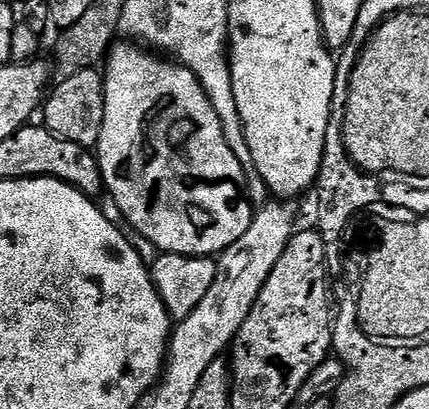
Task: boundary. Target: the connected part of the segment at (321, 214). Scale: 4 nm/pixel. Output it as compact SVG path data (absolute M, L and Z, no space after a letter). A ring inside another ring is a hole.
M338 93L331 101L331 117L327 125L327 141L323 145L323 161L321 172L317 174L315 192L317 191L317 223L322 235L332 237L343 229L345 221L351 213L365 213L373 209L361 209L371 201L383 199L379 191L379 182L371 176L365 176L363 171L352 162L344 143L344 117L346 96Z

